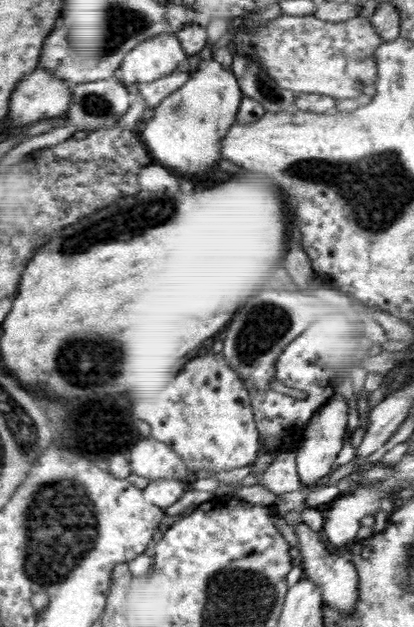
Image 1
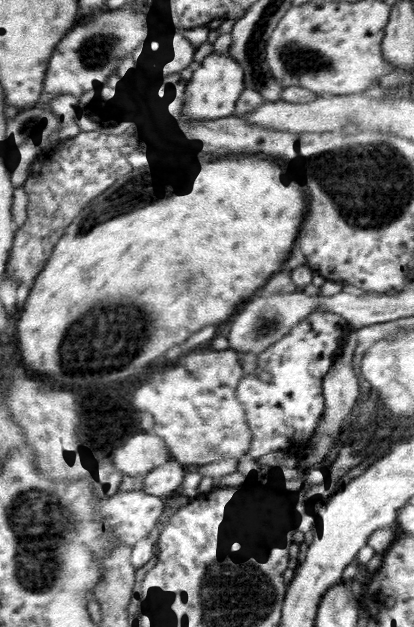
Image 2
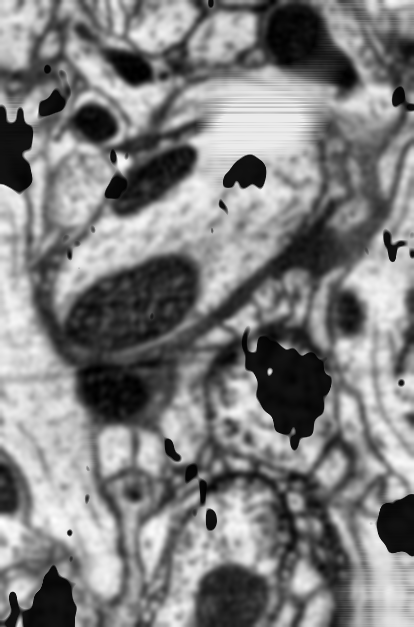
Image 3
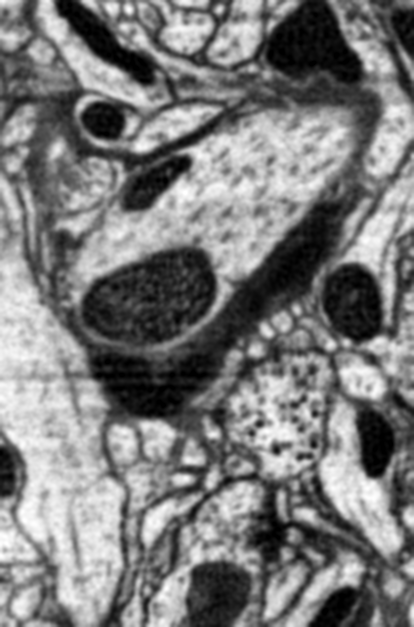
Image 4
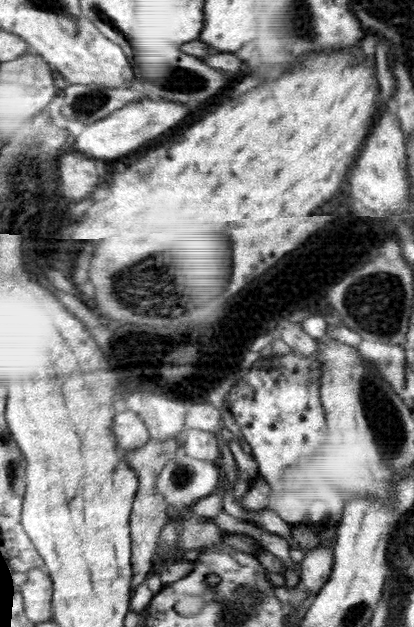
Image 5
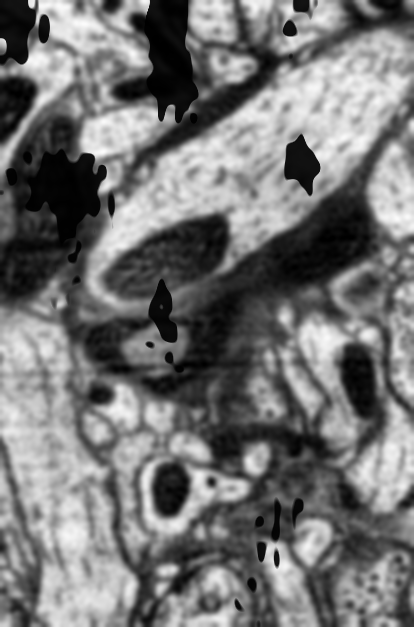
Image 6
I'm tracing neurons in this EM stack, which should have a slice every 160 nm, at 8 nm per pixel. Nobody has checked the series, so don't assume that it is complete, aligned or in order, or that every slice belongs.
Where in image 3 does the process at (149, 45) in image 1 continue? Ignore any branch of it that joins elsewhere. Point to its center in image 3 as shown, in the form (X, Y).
(162, 21)

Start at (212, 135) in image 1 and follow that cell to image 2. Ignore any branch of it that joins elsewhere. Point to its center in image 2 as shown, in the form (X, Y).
(212, 94)

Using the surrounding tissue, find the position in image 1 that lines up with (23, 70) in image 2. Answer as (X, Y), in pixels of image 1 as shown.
(7, 71)

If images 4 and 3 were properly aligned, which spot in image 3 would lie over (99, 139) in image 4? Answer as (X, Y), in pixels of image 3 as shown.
(95, 134)

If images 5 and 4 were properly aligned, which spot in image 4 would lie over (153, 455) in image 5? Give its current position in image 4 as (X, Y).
(141, 464)

